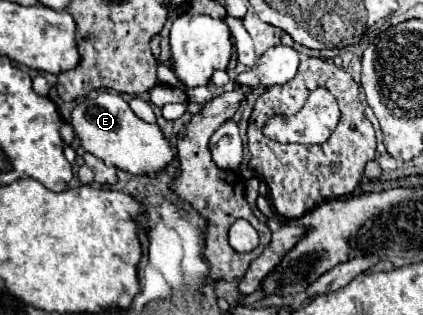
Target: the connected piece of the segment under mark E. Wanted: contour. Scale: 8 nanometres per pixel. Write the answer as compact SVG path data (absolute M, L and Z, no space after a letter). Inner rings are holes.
M102 90L96 98L84 98L72 110L70 124L86 152L130 174L158 174L174 158L174 152L160 128L156 124L142 122L116 92Z

